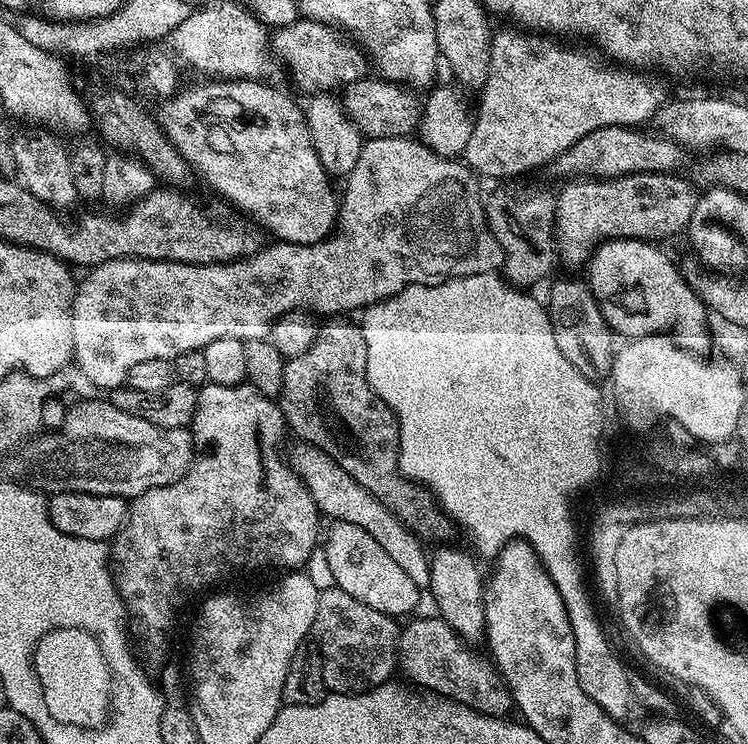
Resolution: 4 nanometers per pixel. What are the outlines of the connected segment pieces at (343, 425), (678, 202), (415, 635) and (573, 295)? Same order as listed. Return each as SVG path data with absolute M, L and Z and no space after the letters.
M332 318L329 320L332 320L329 322L329 324L321 323L319 325L314 342L310 346L310 350L306 350L306 354L291 357L291 359L285 363L284 384L280 388L280 395L278 397L280 410L284 413L285 425L287 425L291 431L293 428L293 430L296 431L298 435L300 435L297 437L299 437L303 443L313 444L318 450L322 450L330 458L334 458L338 462L338 466L342 466L342 470L346 470L346 474L350 474L350 478L354 478L354 482L358 482L360 485L362 485L362 487L365 488L374 499L382 501L383 504L386 505L390 511L395 514L396 517L404 521L404 523L407 524L408 527L411 528L417 536L423 538L425 541L432 539L440 540L436 542L447 541L444 539L446 539L447 536L451 534L452 528L454 529L453 521L449 519L447 515L442 514L439 507L434 506L433 497L429 495L427 491L422 490L421 485L405 482L396 467L396 454L398 451L398 429L394 423L394 417L391 411L379 400L379 398L374 395L372 392L372 387L368 385L368 379L365 376L366 348L364 346L364 339L362 338L359 327L357 327L355 323L347 324L347 322L344 321L347 319L344 318Z
M632 172L629 176L611 178L576 178L556 196L556 226L554 239L559 259L568 264L583 265L594 249L606 240L647 240L660 242L663 236L683 233L694 212L697 193L687 179L679 180L676 174L663 172Z
M439 618L433 620L412 620L408 625L401 627L398 632L398 668L405 672L416 684L421 684L424 688L429 688L429 693L437 697L453 700L459 704L473 708L475 712L481 712L487 716L498 716L501 718L509 715L513 711L512 693L509 692L503 676L496 671L495 664L491 659L479 656L476 652L471 652L469 645L460 635L451 628L448 623Z
M583 279L554 281L548 292L546 307L554 330L554 342L558 350L562 350L566 362L589 378L595 377L595 372L607 373L612 366L614 336L587 283Z

